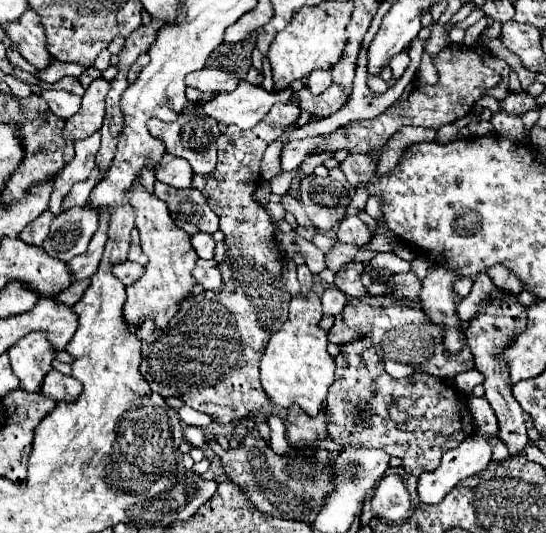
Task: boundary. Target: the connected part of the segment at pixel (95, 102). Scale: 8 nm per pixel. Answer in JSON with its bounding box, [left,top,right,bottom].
[62,79,108,141]

